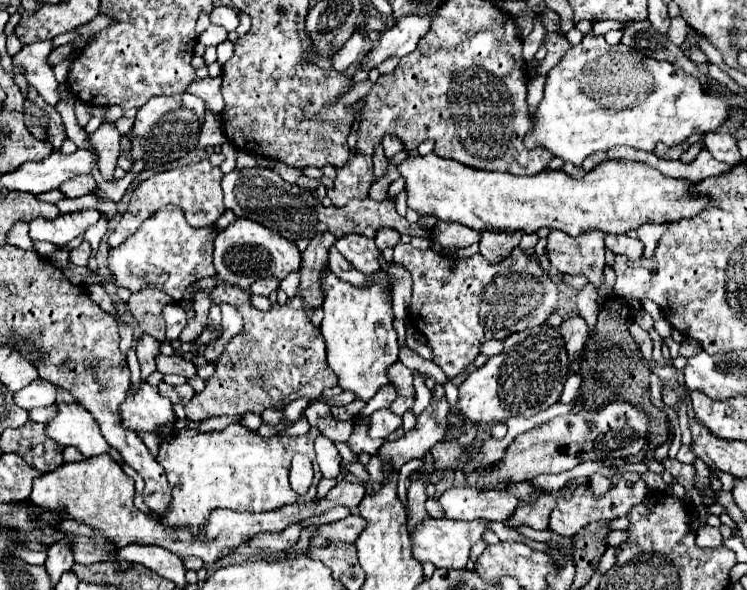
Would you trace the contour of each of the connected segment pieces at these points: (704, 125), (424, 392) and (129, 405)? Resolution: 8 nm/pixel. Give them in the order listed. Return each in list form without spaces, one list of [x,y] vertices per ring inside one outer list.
[[[590,33],[584,35],[582,43],[570,47],[548,71],[544,97],[532,115],[534,125],[524,137],[528,149],[548,149],[554,157],[580,167],[582,161],[596,151],[608,151],[616,145],[654,151],[660,141],[664,145],[678,145],[694,133],[706,135],[708,131],[716,131],[726,121],[730,107],[724,93],[702,89],[692,75],[676,69],[672,63],[656,59],[644,59],[640,63],[654,79],[650,95],[642,97],[638,105],[630,105],[630,109],[622,109],[622,105],[602,105],[598,97],[590,97],[590,93],[582,89],[582,85],[586,85],[586,69],[590,69],[590,61],[598,61],[598,57],[602,57],[602,53],[598,53],[598,45],[594,45],[594,35]]]
[[[414,372],[413,387],[415,390],[415,402],[412,407],[412,412],[416,417],[426,409],[431,400],[431,392],[426,387],[425,382],[421,379],[418,372]]]
[[[144,383],[134,393],[126,395],[126,401],[120,409],[120,421],[124,429],[144,429],[154,431],[162,427],[162,437],[174,433],[174,411],[172,403],[158,393],[158,387]]]

